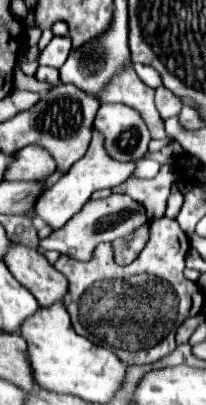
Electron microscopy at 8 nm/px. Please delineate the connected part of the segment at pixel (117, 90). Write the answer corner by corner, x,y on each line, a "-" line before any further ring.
129,68
109,82
101,100
103,102
121,102
121,104
127,104
127,106
135,108
143,116
145,124
149,126
151,138
165,140
167,132
163,128
163,118
159,116
159,112
155,108
153,96
155,96
155,90
145,86
139,80
139,76
135,74
135,70

